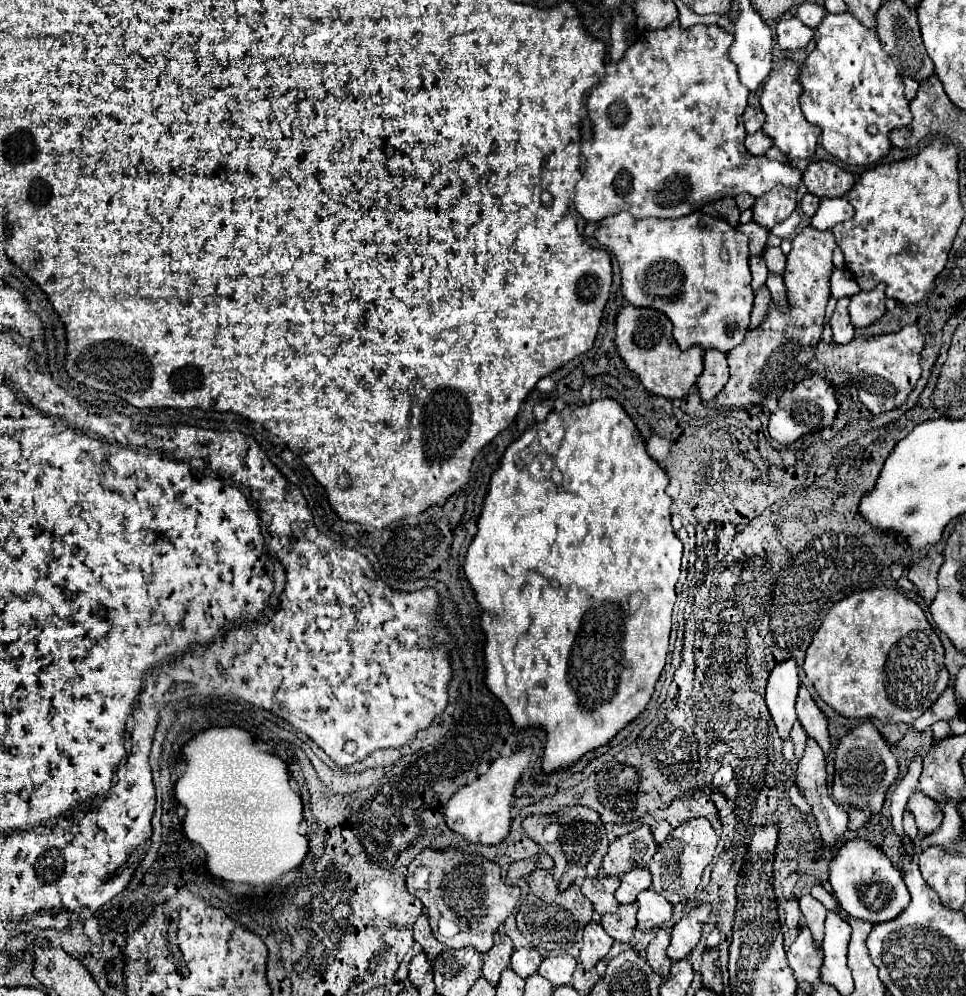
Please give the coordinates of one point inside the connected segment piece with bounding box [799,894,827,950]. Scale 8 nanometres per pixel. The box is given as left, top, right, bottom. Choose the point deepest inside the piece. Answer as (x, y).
(814, 911)

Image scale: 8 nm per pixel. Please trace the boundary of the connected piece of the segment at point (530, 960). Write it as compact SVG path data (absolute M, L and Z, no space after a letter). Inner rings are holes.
M519 948L513 952L511 956L511 968L521 976L521 978L527 978L531 974L537 972L537 968L541 966L543 958L537 950L531 950L531 948Z

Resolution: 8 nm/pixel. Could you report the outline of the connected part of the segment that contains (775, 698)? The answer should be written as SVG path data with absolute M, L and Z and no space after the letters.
M793 658L777 664L771 670L765 702L773 716L781 740L789 740L789 732L797 722L797 714L795 714L797 688L799 688L799 678L797 678L797 664Z

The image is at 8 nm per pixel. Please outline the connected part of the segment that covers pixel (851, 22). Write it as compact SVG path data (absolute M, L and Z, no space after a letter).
M849 10L843 14L827 12L821 20L821 26L817 26L815 44L815 50L799 68L799 82L803 86L801 108L805 118L821 128L821 144L835 158L857 166L877 162L891 150L889 132L911 122L909 100L903 94L903 78L897 72L897 66L881 48L877 32L863 26Z

